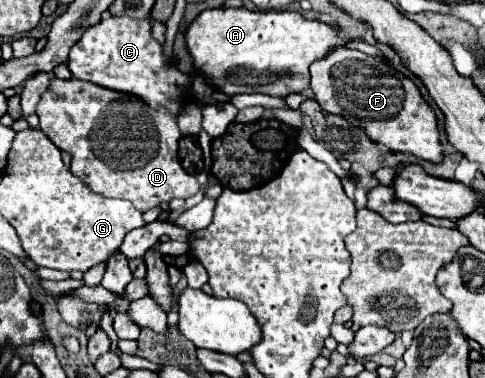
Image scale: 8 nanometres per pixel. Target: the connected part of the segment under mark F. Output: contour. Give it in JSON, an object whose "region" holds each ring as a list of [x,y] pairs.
{"region":[[[332,49],[328,57],[310,65],[310,87],[318,105],[334,115],[346,117],[350,125],[362,127],[368,137],[392,151],[406,151],[432,163],[442,161],[436,115],[422,99],[416,85],[386,61],[352,49]]]}

